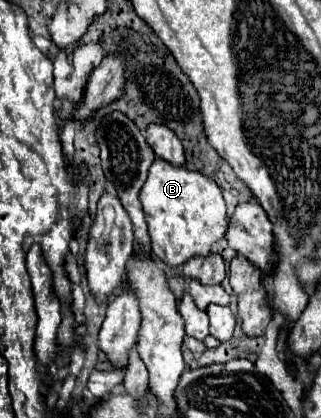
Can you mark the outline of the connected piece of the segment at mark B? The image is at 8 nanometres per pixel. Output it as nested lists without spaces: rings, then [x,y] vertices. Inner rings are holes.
[[[150,124],[144,130],[144,136],[158,156],[148,170],[146,184],[140,192],[140,202],[152,238],[152,252],[160,256],[168,266],[182,266],[196,254],[210,254],[210,246],[224,236],[226,204],[222,198],[222,190],[218,190],[218,184],[212,178],[188,170],[186,166],[174,166],[184,164],[184,148],[178,136],[168,130],[168,126]]]

